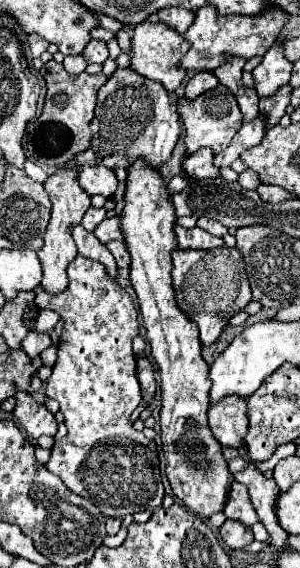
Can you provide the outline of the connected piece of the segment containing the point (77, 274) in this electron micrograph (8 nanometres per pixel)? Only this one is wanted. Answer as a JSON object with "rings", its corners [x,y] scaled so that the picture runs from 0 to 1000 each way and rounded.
{"rings":[[[257,449],[223,470],[223,481],[223,512],[190,519],[137,514],[117,525],[137,546],[180,546],[217,569],[210,600],[197,604],[197,632],[177,646],[177,660],[157,671],[157,699],[197,706],[223,745],[223,766],[183,776],[150,822],[197,836],[243,868],[310,882],[350,910],[417,910],[457,900],[523,896],[543,882],[523,787],[470,759],[450,759],[437,745],[437,727],[470,710],[470,681],[457,667],[450,629],[437,618],[437,600],[463,590],[457,544],[430,516],[403,509],[377,488],[363,488],[343,463]]]}

